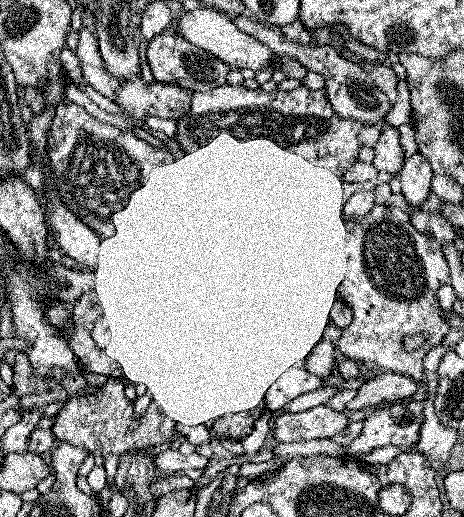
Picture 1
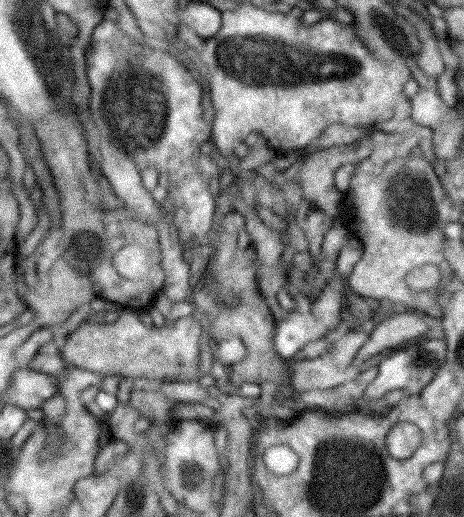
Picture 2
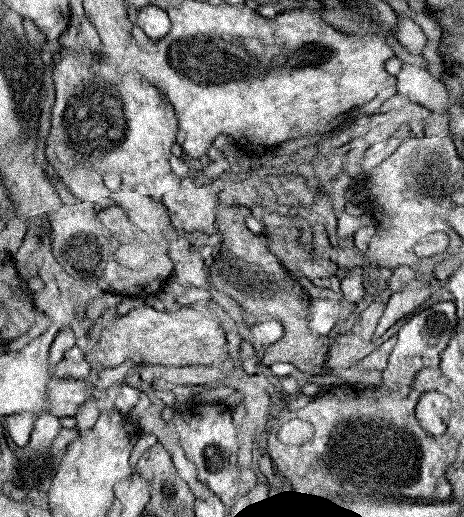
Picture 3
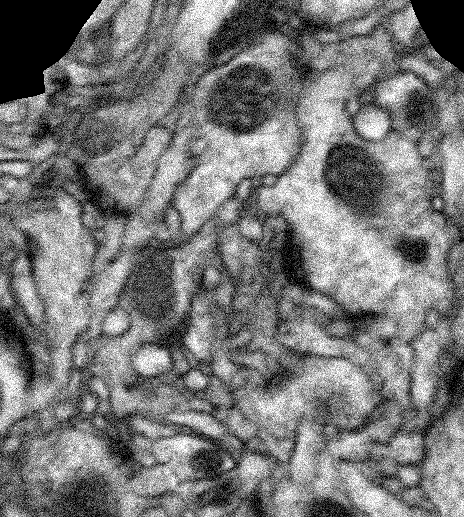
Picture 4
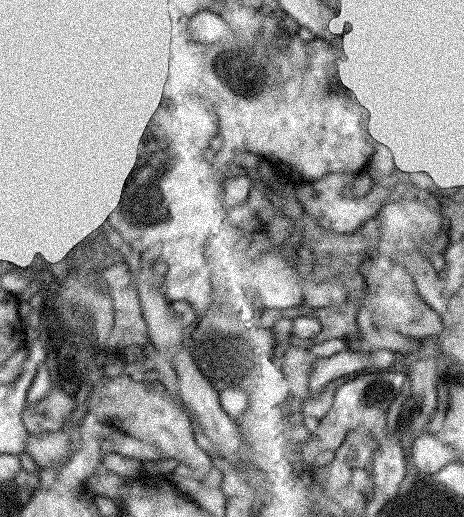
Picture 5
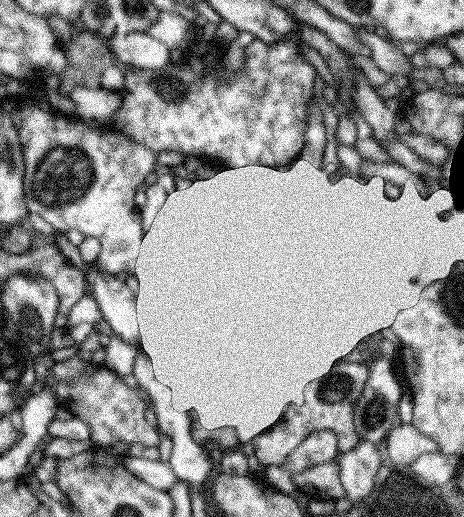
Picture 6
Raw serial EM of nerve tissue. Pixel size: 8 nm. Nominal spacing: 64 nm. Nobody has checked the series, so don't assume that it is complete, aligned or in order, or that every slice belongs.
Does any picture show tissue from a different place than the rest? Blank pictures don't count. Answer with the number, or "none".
none

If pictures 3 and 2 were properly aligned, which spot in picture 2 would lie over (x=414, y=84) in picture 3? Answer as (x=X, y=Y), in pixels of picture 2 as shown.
(x=428, y=109)

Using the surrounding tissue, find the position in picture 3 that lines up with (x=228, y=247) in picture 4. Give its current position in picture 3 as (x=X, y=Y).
(x=237, y=196)

